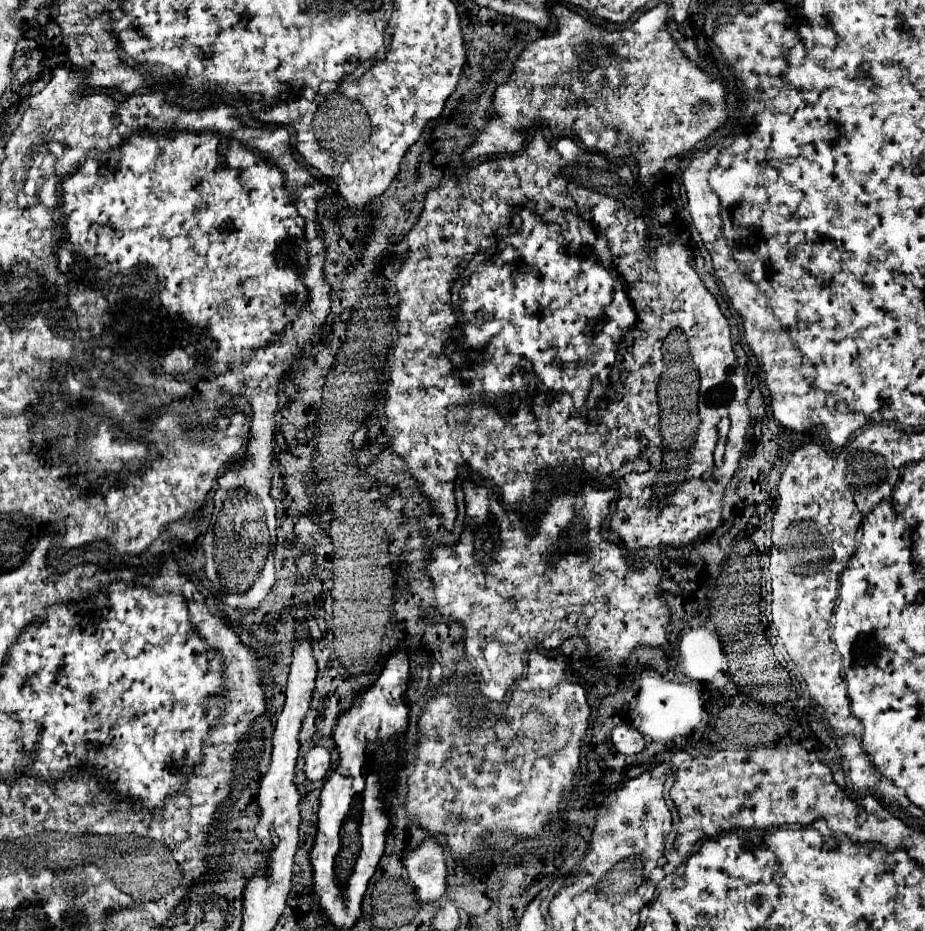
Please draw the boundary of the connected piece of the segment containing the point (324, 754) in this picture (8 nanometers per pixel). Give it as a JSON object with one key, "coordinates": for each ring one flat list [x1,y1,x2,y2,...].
{"coordinates":[[313,746,307,754,305,754,305,776,309,782,317,782,323,780,327,770,331,766,331,756,329,750,325,750,323,746]]}

